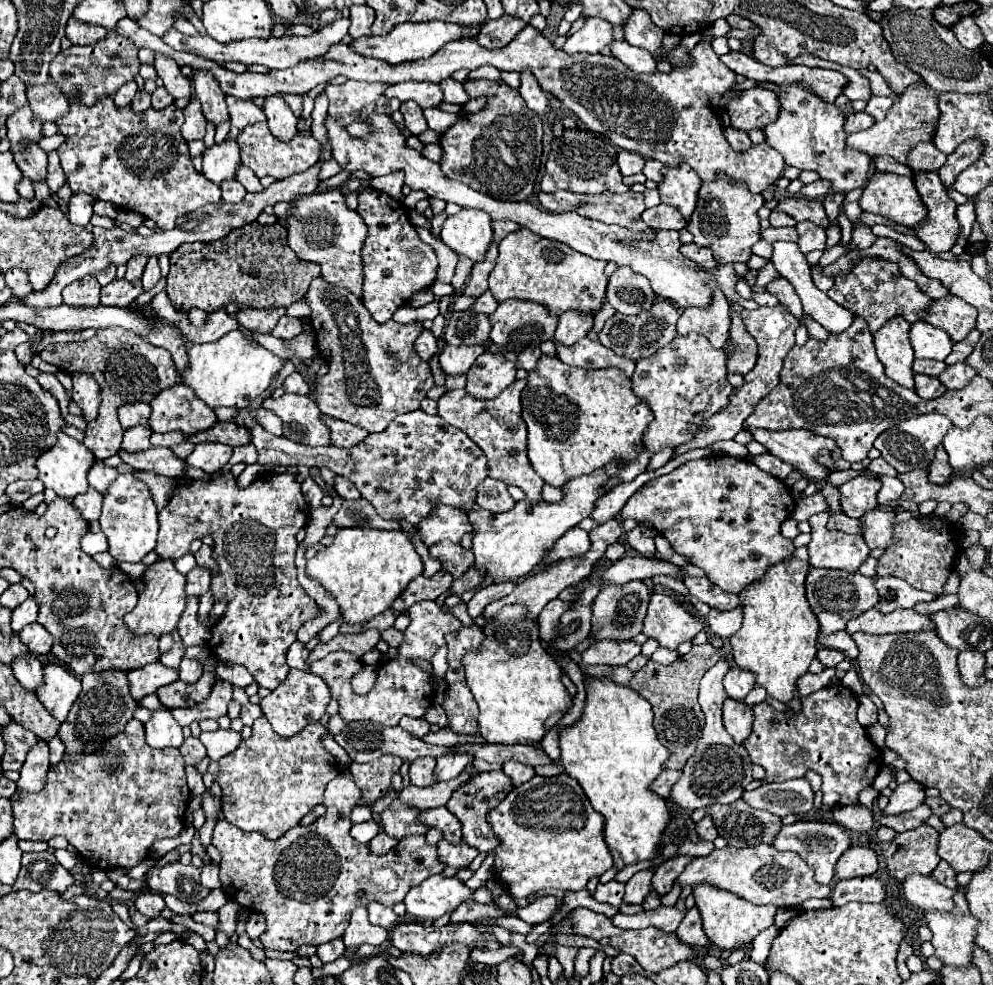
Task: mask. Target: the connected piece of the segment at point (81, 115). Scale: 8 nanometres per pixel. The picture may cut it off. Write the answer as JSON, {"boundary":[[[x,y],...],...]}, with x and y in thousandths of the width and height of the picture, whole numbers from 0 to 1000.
{"boundary":[[[114,98],[102,101],[96,109],[84,109],[78,103],[72,103],[69,115],[57,121],[59,135],[67,139],[67,143],[57,153],[69,190],[76,196],[90,196],[94,202],[106,202],[122,212],[154,222],[162,232],[174,232],[178,220],[188,218],[204,208],[221,206],[223,192],[217,186],[210,186],[210,182],[206,182],[206,178],[198,176],[194,170],[188,143],[182,141],[182,125],[184,115],[182,111],[176,111],[176,107],[170,107],[162,113],[148,111],[146,115],[136,117],[130,107],[118,111]]]}

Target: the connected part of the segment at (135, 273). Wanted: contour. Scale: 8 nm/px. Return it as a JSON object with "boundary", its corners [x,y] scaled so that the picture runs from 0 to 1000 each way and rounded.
{"boundary":[[[144,259],[132,261],[130,267],[128,267],[126,283],[142,283],[142,279],[144,279],[144,275],[146,275],[146,269],[148,269],[148,261],[144,261]]]}

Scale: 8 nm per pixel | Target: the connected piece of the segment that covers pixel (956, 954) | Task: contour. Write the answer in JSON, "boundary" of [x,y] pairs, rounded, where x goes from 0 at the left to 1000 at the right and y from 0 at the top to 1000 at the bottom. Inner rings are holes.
{"boundary":[[[968,905],[962,907],[962,923],[958,927],[932,925],[932,935],[940,945],[942,972],[950,980],[974,984],[980,974],[984,933],[978,929],[972,909]]]}

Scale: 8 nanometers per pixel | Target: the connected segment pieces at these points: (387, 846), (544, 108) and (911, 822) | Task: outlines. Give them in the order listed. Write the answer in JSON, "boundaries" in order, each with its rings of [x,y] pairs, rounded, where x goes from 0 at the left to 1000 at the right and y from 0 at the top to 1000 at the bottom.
{"boundaries":[[[[384,844],[384,846],[380,846],[380,850],[374,852],[370,858],[372,858],[374,864],[378,864],[378,868],[388,868],[388,866],[392,866],[392,864],[400,858],[400,852],[396,852],[396,850],[392,850],[388,844]]],[[[533,72],[525,74],[525,88],[523,88],[525,98],[529,101],[531,109],[537,111],[543,119],[547,119],[553,113],[551,101],[549,101],[549,92],[543,88],[541,80],[537,80],[537,76]]],[[[930,815],[923,821],[913,823],[913,825],[907,825],[907,827],[885,827],[883,834],[887,838],[893,838],[893,840],[901,842],[903,846],[909,846],[909,844],[915,844],[915,842],[921,842],[921,840],[930,838],[938,827],[940,827],[938,819]]]]}

